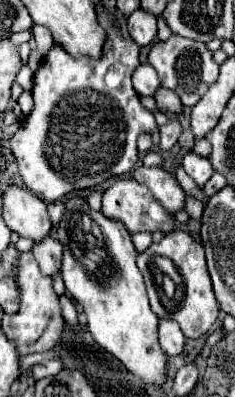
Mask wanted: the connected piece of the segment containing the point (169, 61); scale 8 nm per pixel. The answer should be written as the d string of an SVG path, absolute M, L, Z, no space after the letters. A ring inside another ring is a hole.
M171 35L167 41L155 43L149 51L149 63L159 73L161 85L175 91L181 97L183 105L189 107L193 107L205 95L205 91L217 79L219 73L219 65L213 61L213 53L207 49L207 45L179 35Z

